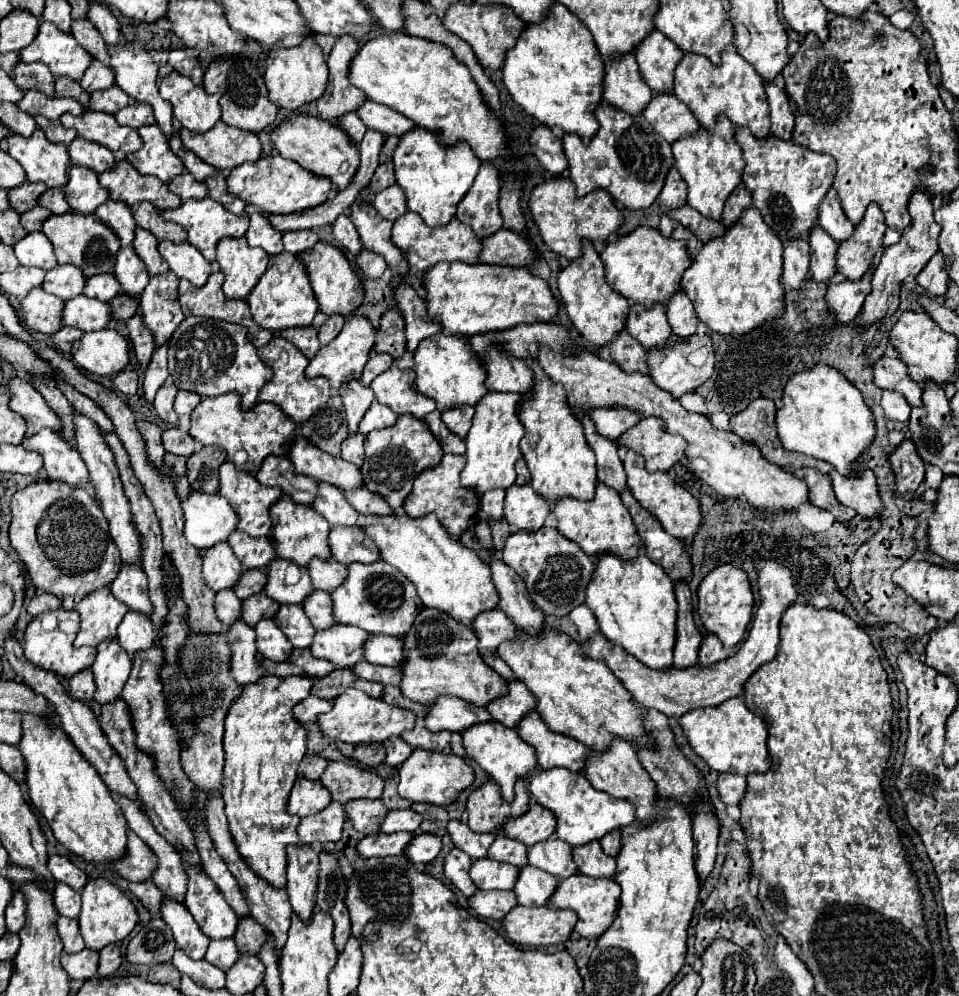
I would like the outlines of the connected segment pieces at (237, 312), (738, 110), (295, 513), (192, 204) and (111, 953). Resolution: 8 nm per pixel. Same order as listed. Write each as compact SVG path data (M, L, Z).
M214 272L208 278L208 284L202 288L192 286L188 280L180 280L180 304L186 316L208 316L216 320L228 320L240 326L246 326L250 332L250 342L260 348L268 344L274 336L272 330L264 330L258 326L252 316L250 308L244 300L228 300L222 292L224 274Z
M732 48L722 52L720 66L714 66L704 56L684 54L684 58L676 68L674 94L692 110L692 114L698 118L704 130L714 130L718 114L726 112L726 116L732 120L734 126L750 128L750 132L756 138L770 136L770 110L766 102L766 92L764 92L764 80L760 78L760 74L756 74L754 66L748 64Z
M284 496L280 498L280 502L276 502L276 506L272 506L272 544L276 546L276 556L278 558L286 558L298 566L308 566L312 558L320 558L320 560L330 560L330 546L328 546L328 534L332 530L332 526L328 526L328 522L324 522L324 518L320 518L320 514L316 514L316 510L312 510L312 506L300 506L296 502L292 502L292 498Z
M208 196L202 198L202 200L186 200L180 208L174 208L174 210L164 210L162 218L172 220L176 224L182 224L188 232L188 242L194 244L204 254L204 258L208 258L210 262L214 262L214 256L216 256L216 242L224 236L230 236L230 238L244 236L246 230L248 230L248 220L250 220L250 216L246 212L232 214Z
M110 944L106 948L100 950L100 964L98 964L98 976L100 978L108 978L112 976L118 968L120 968L122 956L120 956L120 948L118 944Z

